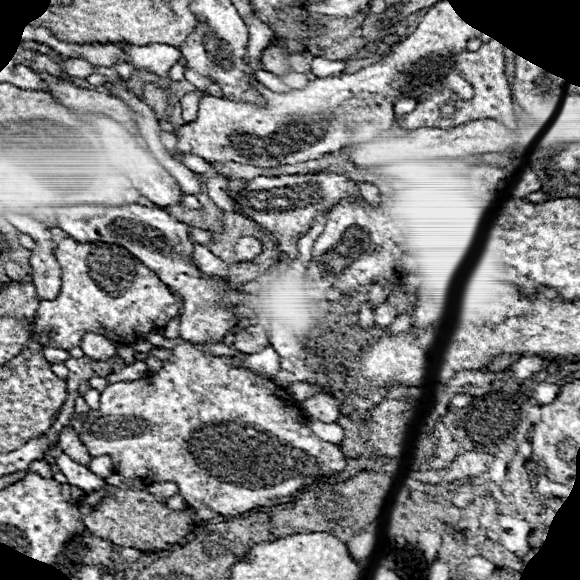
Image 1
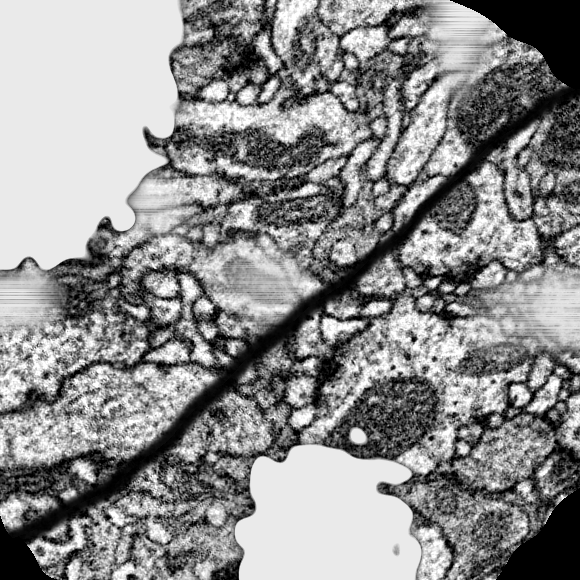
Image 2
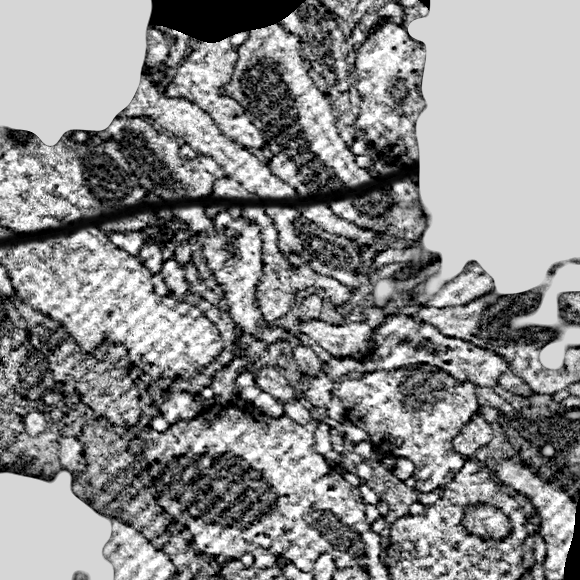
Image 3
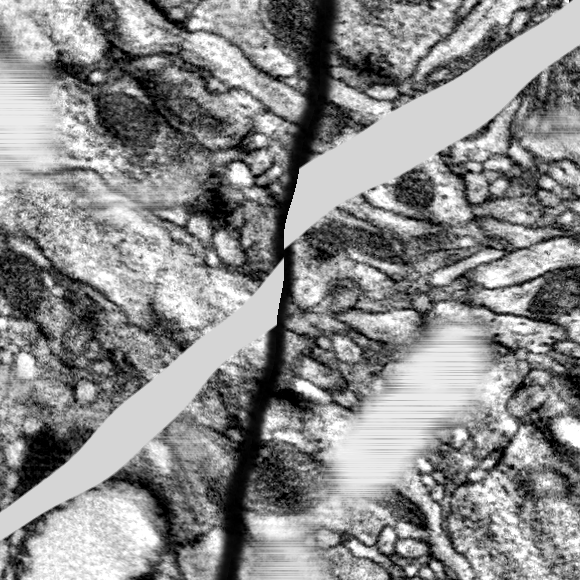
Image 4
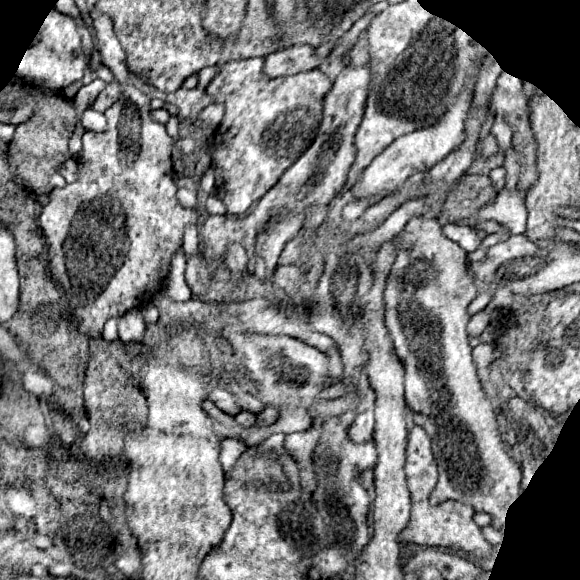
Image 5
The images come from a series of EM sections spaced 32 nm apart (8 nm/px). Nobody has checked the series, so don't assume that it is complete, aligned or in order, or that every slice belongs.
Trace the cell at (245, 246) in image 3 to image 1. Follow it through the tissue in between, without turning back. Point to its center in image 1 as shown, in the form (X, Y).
(361, 243)

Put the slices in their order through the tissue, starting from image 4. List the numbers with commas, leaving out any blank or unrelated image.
4, 3, 5, 2, 1

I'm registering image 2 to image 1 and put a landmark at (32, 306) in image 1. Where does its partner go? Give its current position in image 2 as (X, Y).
(541, 222)

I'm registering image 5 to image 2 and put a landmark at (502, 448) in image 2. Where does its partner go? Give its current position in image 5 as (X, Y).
(48, 144)

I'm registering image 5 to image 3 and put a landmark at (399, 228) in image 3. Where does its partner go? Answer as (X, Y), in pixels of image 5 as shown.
(416, 241)

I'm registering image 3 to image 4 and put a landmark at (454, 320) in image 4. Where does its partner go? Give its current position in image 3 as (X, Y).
(405, 340)

